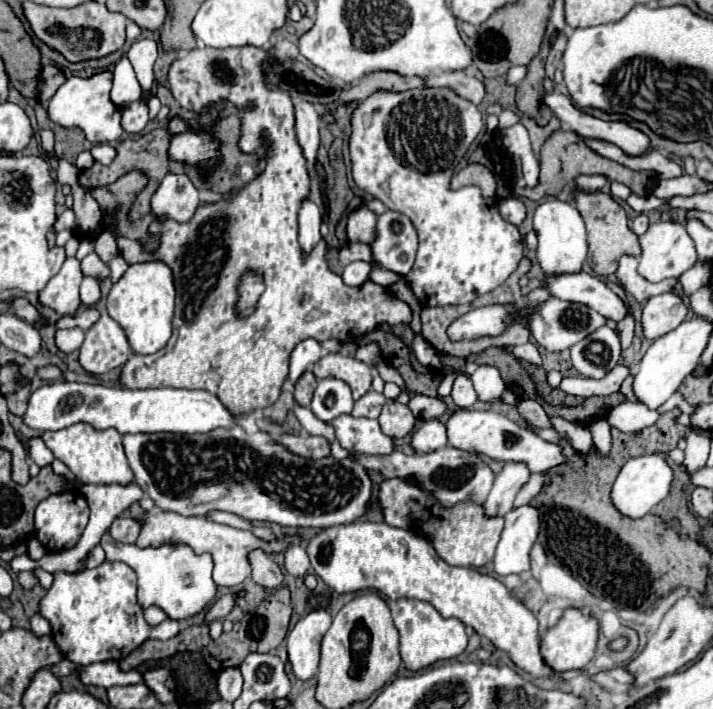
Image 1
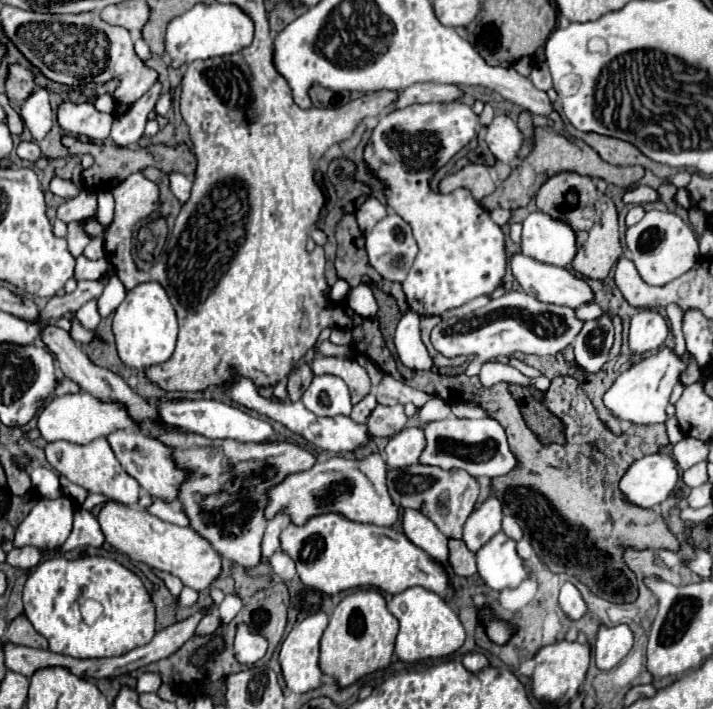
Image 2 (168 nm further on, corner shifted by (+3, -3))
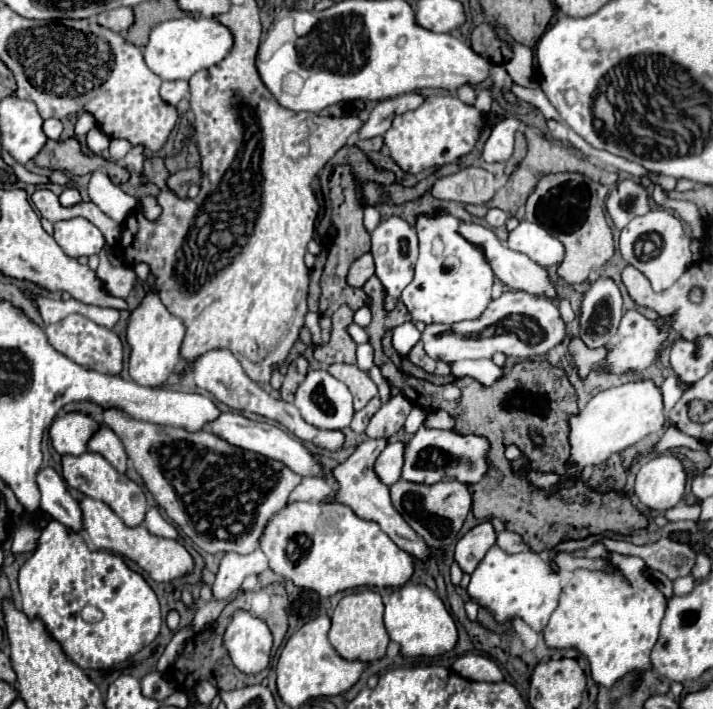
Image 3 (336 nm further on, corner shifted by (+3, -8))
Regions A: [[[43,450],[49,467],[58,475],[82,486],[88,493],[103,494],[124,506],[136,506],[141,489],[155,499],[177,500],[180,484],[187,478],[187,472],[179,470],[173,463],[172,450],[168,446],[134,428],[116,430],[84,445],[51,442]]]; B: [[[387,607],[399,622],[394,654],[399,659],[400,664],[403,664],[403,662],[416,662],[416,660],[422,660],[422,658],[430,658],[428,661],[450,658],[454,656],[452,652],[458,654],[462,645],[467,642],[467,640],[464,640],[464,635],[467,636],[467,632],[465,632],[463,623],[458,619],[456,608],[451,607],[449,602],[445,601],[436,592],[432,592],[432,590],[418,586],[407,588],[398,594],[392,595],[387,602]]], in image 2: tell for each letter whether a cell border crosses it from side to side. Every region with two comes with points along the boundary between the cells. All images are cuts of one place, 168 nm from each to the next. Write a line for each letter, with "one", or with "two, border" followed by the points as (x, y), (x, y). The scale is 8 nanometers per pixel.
A: two, border (105, 437), (121, 467), (137, 481), (141, 488)
B: one

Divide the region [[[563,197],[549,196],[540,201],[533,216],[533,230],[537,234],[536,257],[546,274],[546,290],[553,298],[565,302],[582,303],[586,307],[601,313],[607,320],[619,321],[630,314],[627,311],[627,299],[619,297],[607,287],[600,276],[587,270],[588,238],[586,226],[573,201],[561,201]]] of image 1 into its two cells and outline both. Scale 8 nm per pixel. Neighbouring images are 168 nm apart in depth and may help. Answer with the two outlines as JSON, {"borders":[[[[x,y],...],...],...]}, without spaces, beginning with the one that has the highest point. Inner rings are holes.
{"borders":[[[[549,196],[540,201],[533,216],[533,230],[537,234],[536,257],[544,274],[559,276],[583,271],[587,267],[588,238],[586,226],[573,201],[561,201],[563,197]]],[[[587,269],[571,275],[546,275],[545,288],[553,298],[582,303],[601,313],[607,320],[616,321],[618,324],[630,314],[625,305],[627,299],[616,295],[607,287],[604,279]]]]}

